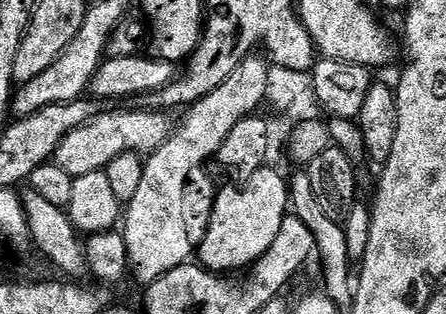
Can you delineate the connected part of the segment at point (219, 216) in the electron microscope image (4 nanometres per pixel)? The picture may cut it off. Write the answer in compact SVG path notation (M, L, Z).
M266 165L251 176L251 183L253 187L245 192L229 187L216 196L215 213L210 217L206 236L199 242L200 266L214 273L252 268L279 238L279 229L291 207L286 176L281 176L273 165Z

